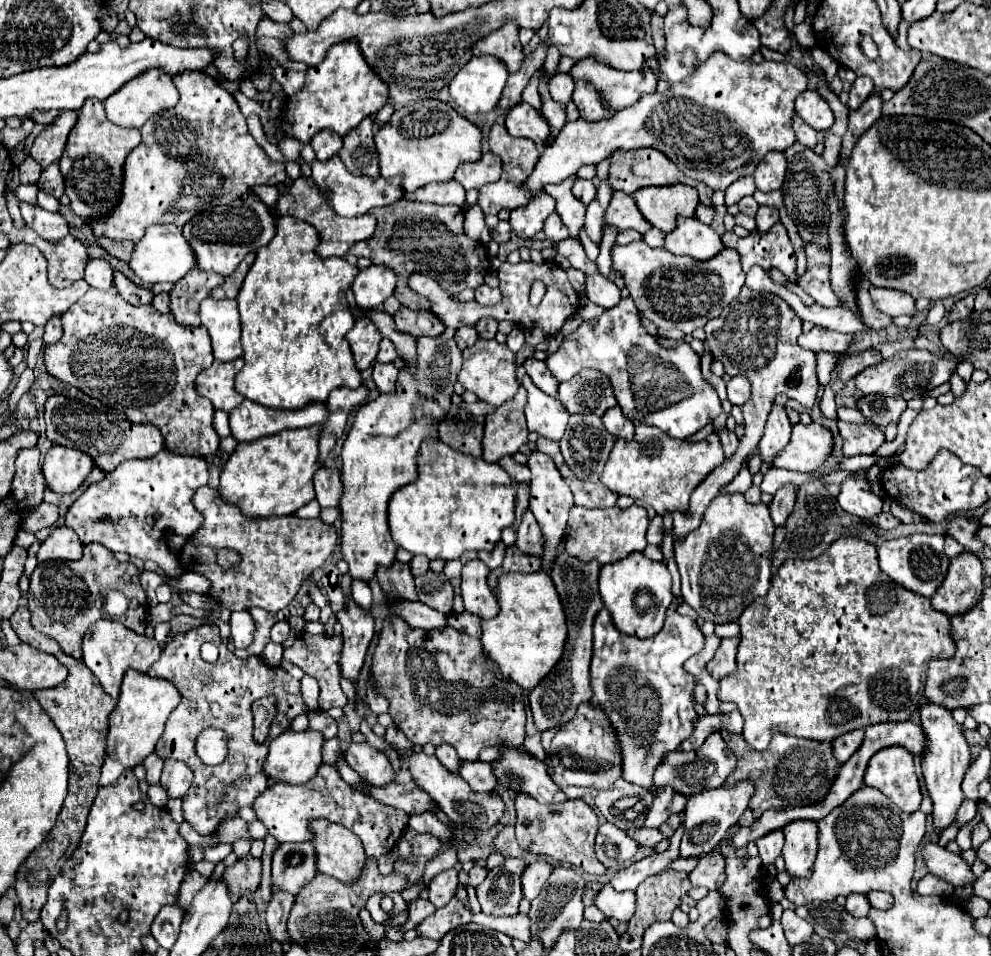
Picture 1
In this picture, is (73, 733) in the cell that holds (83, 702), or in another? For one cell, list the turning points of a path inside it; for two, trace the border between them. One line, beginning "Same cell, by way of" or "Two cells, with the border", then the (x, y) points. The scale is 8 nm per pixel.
Same cell, by way of (88, 719)

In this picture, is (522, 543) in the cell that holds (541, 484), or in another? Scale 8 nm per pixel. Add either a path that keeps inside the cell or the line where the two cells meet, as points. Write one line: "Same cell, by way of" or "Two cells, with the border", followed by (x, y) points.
Two cells, with the border (529, 509), (534, 513), (541, 530), (541, 537), (544, 539), (541, 557)

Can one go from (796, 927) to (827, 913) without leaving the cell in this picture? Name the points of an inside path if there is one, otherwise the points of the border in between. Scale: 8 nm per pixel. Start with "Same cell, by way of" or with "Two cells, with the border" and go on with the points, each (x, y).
Two cells, with the border (795, 910), (796, 914), (800, 918), (807, 920), (812, 925), (814, 933)

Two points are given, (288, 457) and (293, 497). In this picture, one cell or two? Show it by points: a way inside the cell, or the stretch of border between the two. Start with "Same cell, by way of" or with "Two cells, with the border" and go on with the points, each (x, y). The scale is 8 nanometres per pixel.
Same cell, by way of (290, 477)

